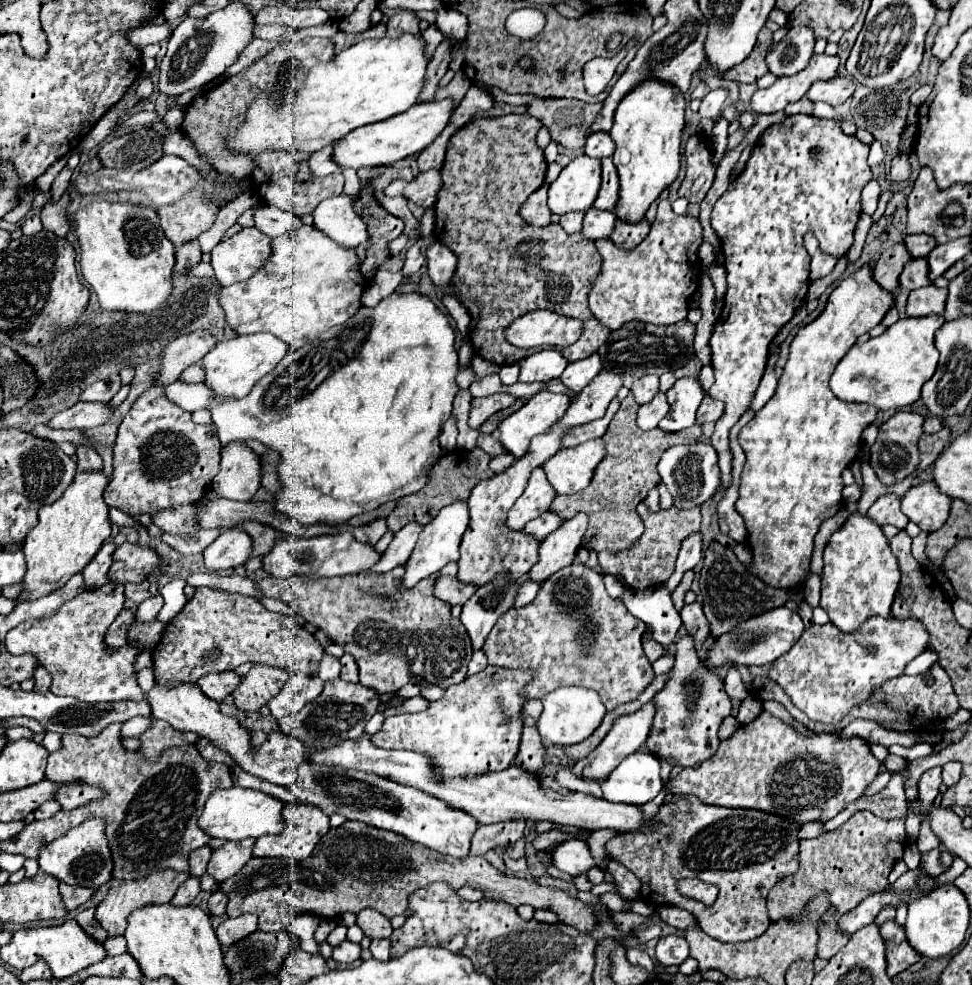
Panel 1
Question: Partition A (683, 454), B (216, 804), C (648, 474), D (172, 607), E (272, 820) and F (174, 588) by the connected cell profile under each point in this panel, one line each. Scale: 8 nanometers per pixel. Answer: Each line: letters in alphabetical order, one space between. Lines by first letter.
A
B E
C
D F

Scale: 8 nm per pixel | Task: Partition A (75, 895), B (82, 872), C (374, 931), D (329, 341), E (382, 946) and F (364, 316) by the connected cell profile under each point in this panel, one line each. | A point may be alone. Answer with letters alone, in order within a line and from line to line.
A
B
C
D F
E

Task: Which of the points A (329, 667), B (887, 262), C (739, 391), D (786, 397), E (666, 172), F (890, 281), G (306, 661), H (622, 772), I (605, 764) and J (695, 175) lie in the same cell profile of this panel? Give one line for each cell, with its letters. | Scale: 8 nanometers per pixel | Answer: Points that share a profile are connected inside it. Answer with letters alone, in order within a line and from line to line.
A
B F
C
D
E
G
H
I
J

